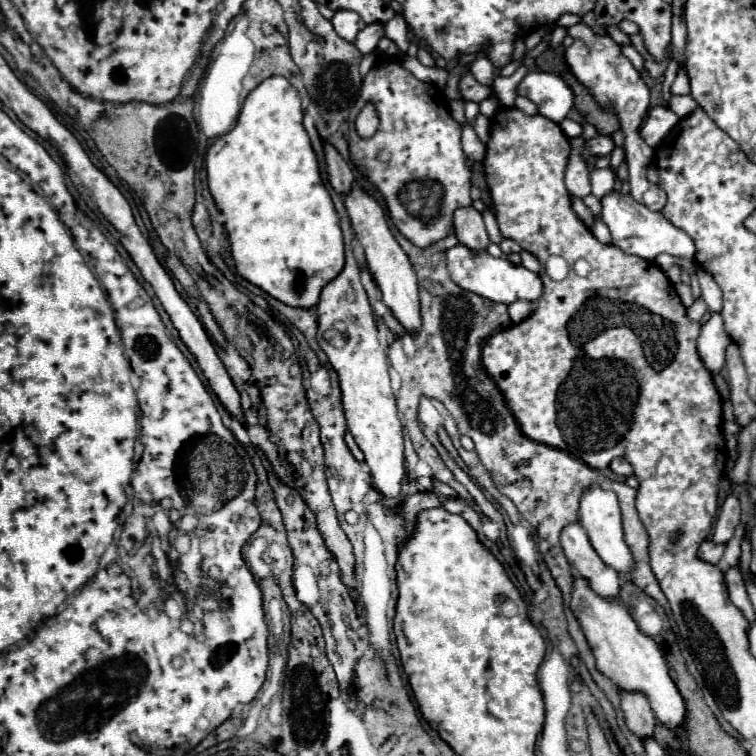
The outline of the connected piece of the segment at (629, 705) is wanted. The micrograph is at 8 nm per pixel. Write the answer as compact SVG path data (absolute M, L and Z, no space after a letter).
M621 692L621 710L625 714L625 722L627 728L639 736L639 738L647 738L653 736L655 730L655 714L649 708L647 698L643 698L643 694L637 692Z

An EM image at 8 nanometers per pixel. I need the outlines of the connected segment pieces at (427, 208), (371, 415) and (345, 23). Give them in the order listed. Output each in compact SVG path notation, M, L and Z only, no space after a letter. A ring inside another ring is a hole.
M393 60L375 64L363 78L361 94L349 116L349 152L353 164L361 168L385 196L389 214L399 232L419 248L427 248L449 236L449 230L453 232L453 212L461 206L471 206L471 172L461 148L461 126L453 120L443 96L431 84L419 82ZM365 102L375 104L381 120L375 136L367 140L355 132L353 124Z
M305 116L303 126L305 126L305 130L311 138L313 150L319 158L323 182L325 182L327 192L333 198L335 210L341 218L343 236L345 236L345 268L341 270L341 274L333 282L329 282L321 290L321 300L317 304L317 314L319 314L317 342L323 348L323 352L327 354L333 370L339 376L347 428L353 434L361 452L365 454L365 464L371 470L375 490L383 498L399 500L401 486L403 486L407 472L405 472L405 454L403 454L403 426L397 418L397 406L395 406L395 398L393 398L391 384L389 384L389 360L377 340L375 316L373 316L371 304L367 300L365 288L359 278L359 264L353 254L353 230L351 230L349 216L343 206L343 196L339 196L331 188L331 184L327 182L325 166L323 166L323 144L321 144L321 138L319 138L319 132L315 128L313 118Z
M337 10L331 22L333 22L335 32L341 38L345 38L347 42L353 42L355 34L365 26L365 22L359 18L359 14L355 14L351 10Z

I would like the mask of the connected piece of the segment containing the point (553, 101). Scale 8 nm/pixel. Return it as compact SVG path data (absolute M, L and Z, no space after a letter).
M527 72L519 82L519 96L535 102L541 116L559 124L573 108L575 96L567 82L551 72Z

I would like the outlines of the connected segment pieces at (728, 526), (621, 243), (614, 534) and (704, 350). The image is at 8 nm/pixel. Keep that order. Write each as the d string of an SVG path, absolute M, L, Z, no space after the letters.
M727 496L727 500L723 502L721 514L717 518L715 524L715 532L713 532L713 540L715 542L729 542L737 524L739 524L739 516L741 516L741 508L739 508L739 500L735 496Z
M615 190L605 194L599 202L601 202L601 220L609 226L613 244L619 246L623 252L641 256L645 260L655 260L655 256L661 252L667 252L667 254L679 256L679 258L687 258L687 260L695 258L693 240L681 228L667 222L661 216L661 212L651 212L643 204L635 202L629 194L615 192Z
M597 484L589 486L583 496L581 496L581 506L579 506L579 522L585 528L591 546L599 554L599 558L619 574L631 574L635 568L633 554L625 542L623 534L623 524L621 524L621 510L619 510L619 500L615 498L615 492L605 490Z
M711 312L711 318L701 326L701 334L697 338L697 352L707 370L715 376L725 366L725 350L731 344L729 334L725 332L721 314Z

